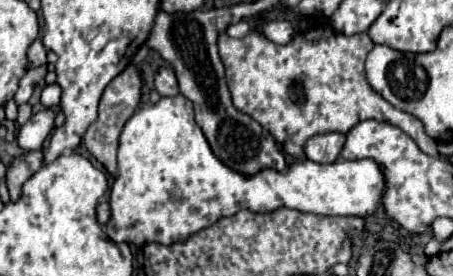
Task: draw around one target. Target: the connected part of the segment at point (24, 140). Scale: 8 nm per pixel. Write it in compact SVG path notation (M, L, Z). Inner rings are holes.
M45 108L45 110L33 114L27 120L27 124L21 126L21 130L19 130L19 138L17 138L19 146L27 152L39 150L43 146L45 138L49 136L49 132L53 130L53 126L55 126L55 112L53 110Z

